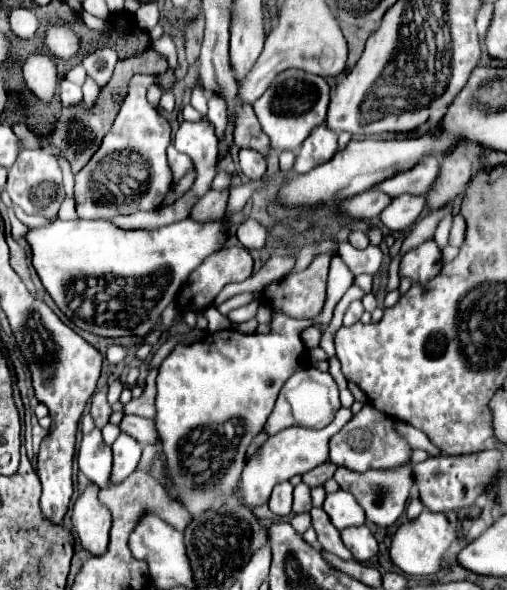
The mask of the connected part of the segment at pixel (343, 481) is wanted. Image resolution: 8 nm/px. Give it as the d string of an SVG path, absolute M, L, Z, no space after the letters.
M410 464L396 470L368 470L368 472L354 472L346 468L338 468L334 472L334 480L340 484L342 490L354 494L354 498L366 512L366 520L378 526L392 526L402 516L410 490L414 486Z

